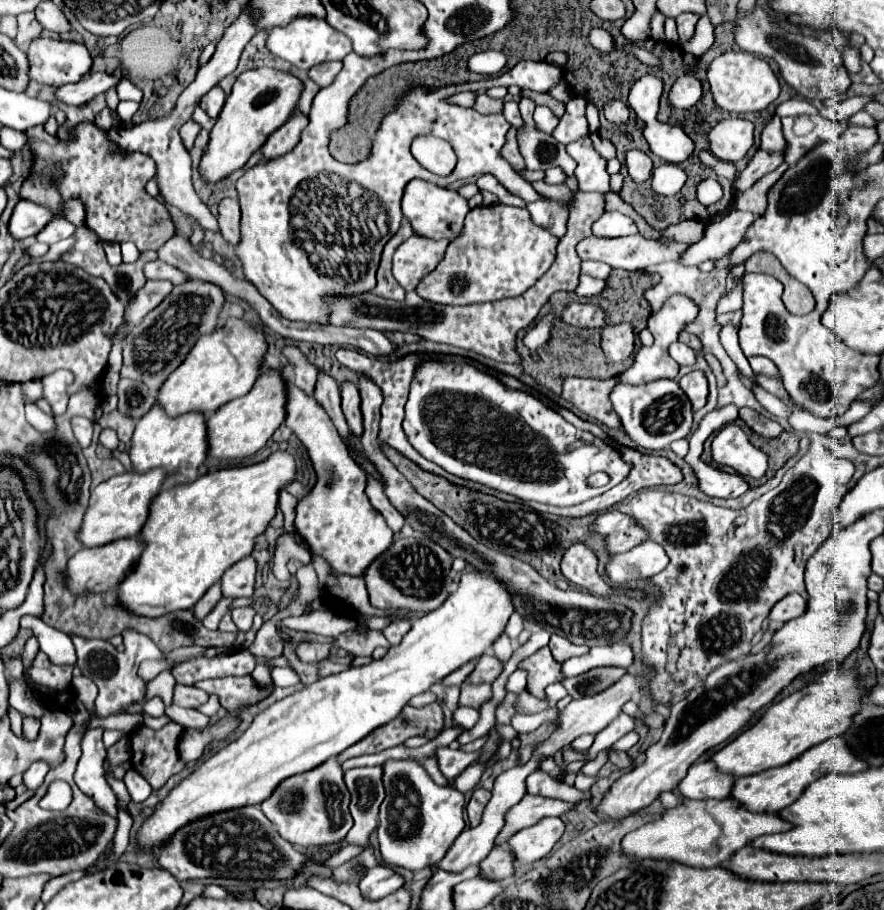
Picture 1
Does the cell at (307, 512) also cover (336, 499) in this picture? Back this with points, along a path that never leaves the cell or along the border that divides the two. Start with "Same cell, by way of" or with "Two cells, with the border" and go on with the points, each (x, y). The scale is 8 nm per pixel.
Same cell, by way of (321, 507)

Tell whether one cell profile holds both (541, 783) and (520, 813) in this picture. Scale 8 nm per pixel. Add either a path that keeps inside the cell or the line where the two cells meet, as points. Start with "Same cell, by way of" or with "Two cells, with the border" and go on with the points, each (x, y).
Two cells, with the border (526, 793), (529, 793), (533, 796), (544, 796), (545, 798), (559, 799), (574, 803)

